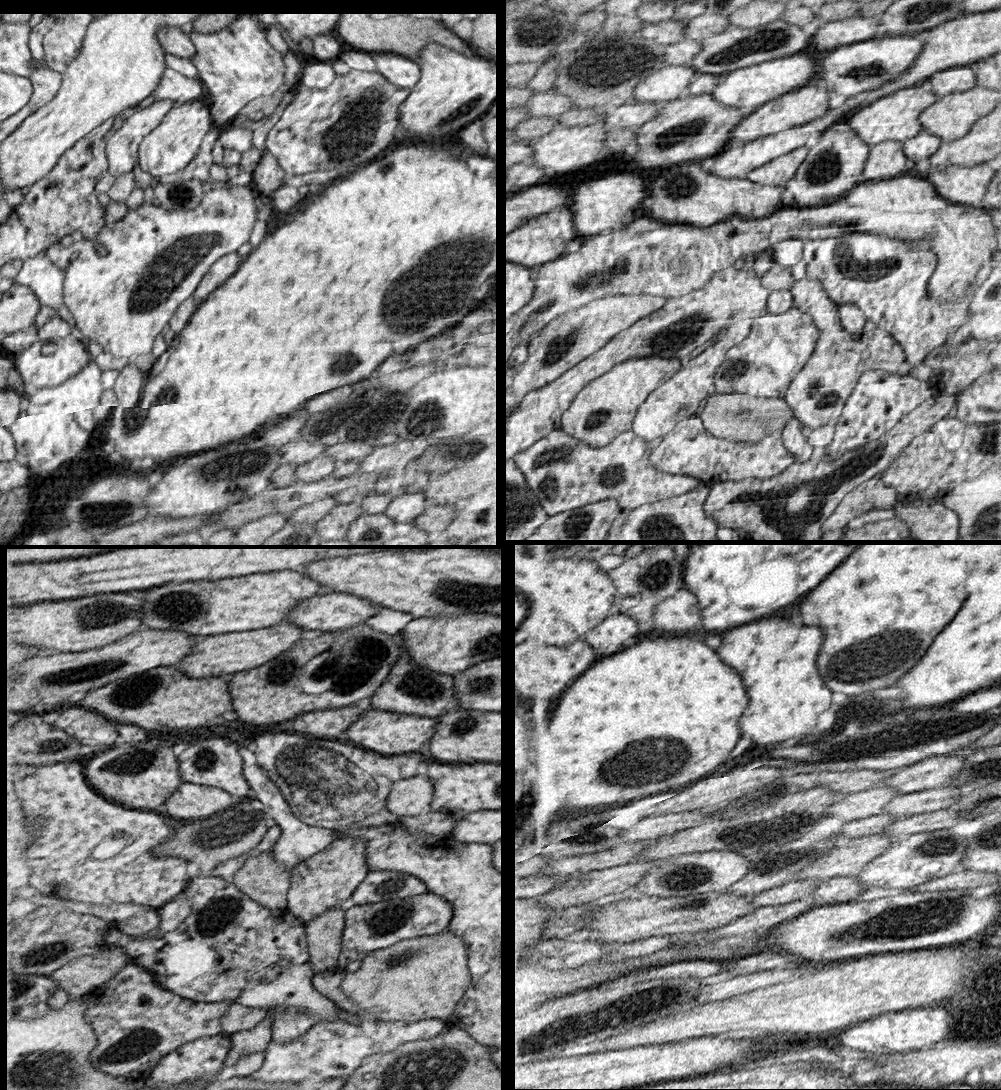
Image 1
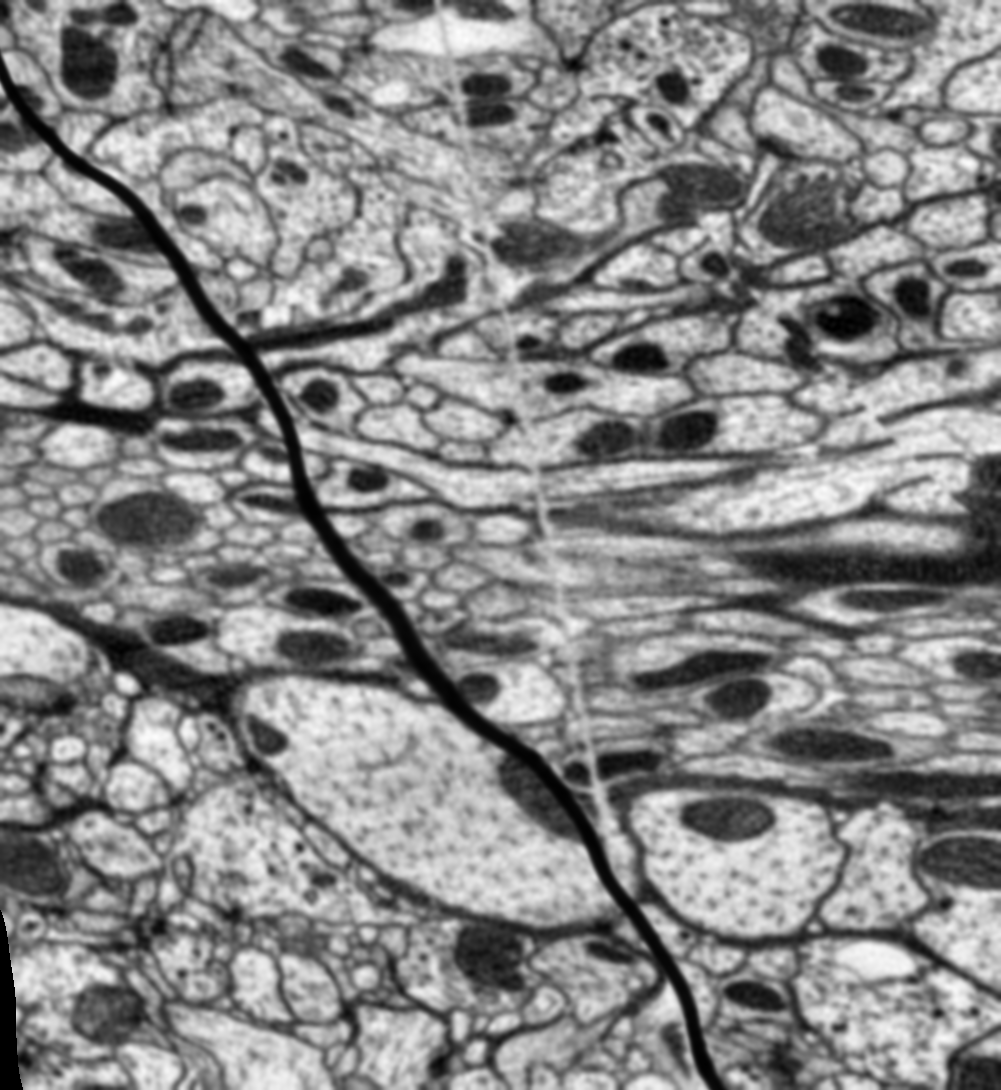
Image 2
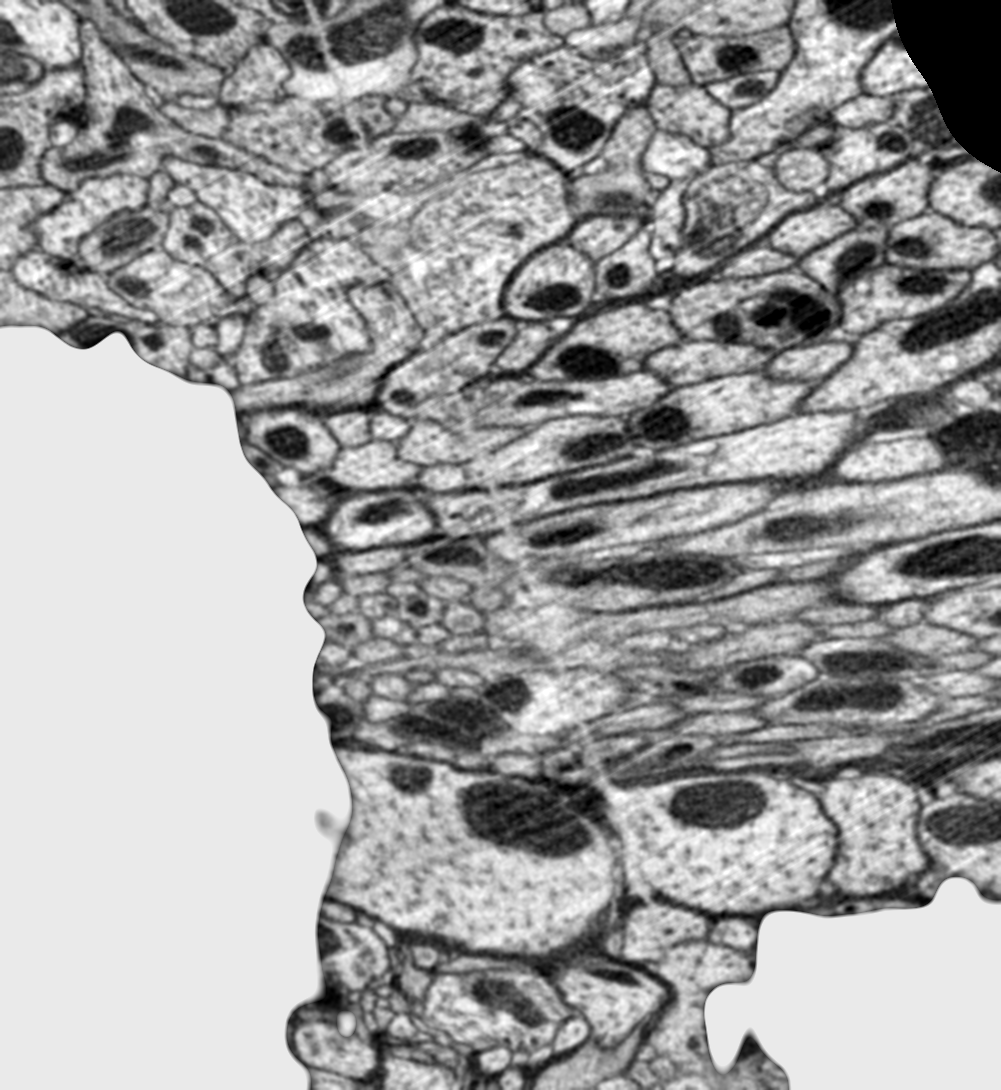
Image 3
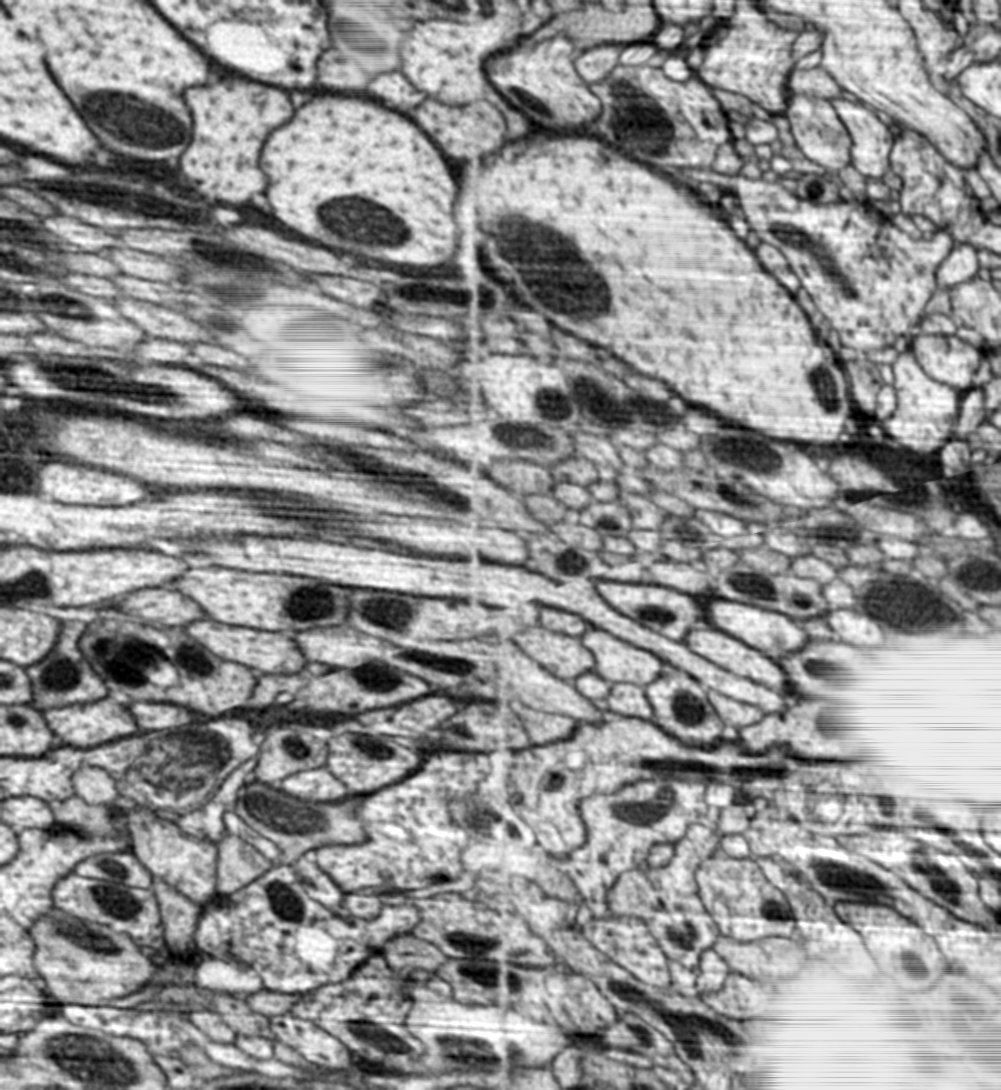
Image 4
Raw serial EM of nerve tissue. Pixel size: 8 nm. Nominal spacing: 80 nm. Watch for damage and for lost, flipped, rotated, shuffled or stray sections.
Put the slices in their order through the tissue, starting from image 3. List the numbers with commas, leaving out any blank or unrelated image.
3, 1, 4, 2

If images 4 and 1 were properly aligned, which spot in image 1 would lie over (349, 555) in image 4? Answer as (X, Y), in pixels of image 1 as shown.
(129, 557)

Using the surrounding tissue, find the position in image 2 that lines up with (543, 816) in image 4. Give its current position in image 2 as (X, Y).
(449, 254)

